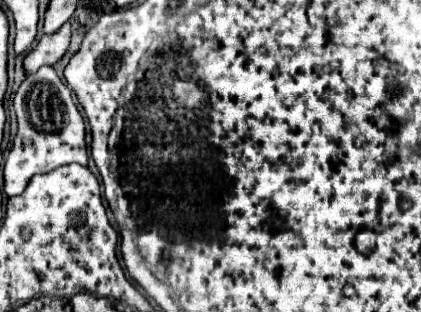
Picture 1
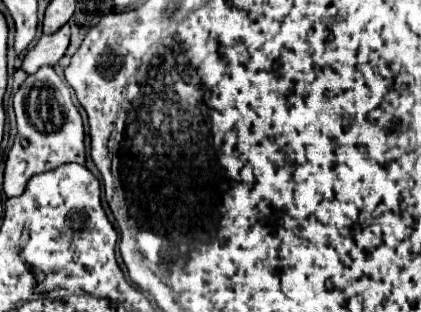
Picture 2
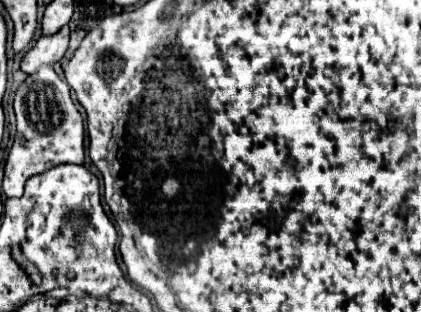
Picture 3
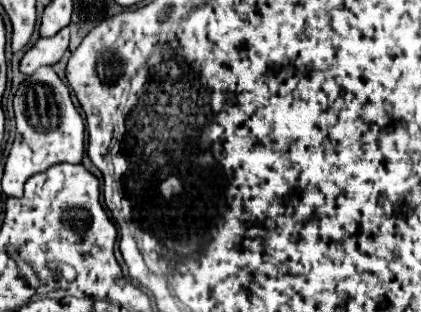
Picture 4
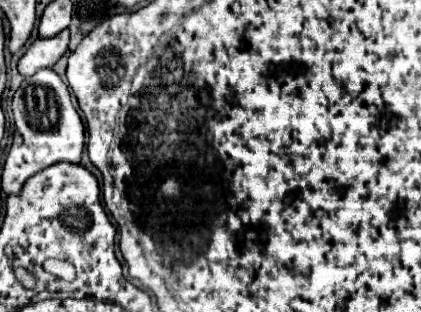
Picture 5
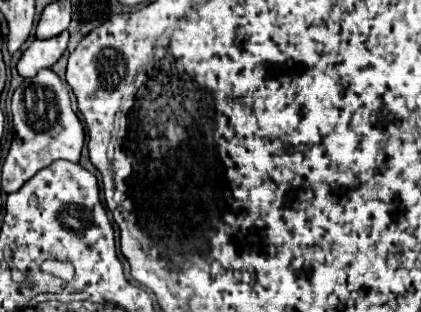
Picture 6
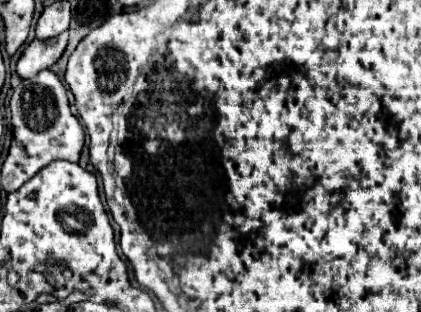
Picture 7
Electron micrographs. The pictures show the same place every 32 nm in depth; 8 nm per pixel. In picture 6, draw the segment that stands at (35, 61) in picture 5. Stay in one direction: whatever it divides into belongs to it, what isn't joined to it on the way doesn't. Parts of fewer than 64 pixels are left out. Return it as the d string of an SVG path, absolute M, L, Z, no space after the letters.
M66 30L48 40L34 40L16 64L18 74L24 78L32 78L38 70L54 66L58 62L58 58L66 52L66 46L68 46Z

